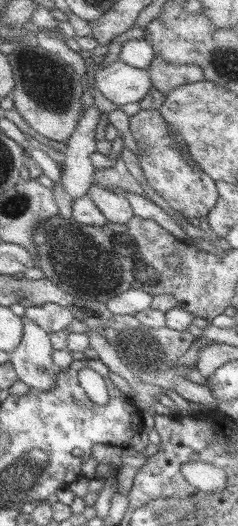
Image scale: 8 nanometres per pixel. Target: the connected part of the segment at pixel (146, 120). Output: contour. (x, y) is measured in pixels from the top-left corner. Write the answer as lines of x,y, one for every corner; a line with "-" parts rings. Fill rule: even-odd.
158,109
140,110
129,117
129,129
132,132
138,148
142,150
140,166
144,176
158,196
162,196
168,206
187,219
206,218
208,211
219,199
215,180
201,171
197,164
188,164
181,155
179,148
175,146
173,138
167,131
167,122
162,118

